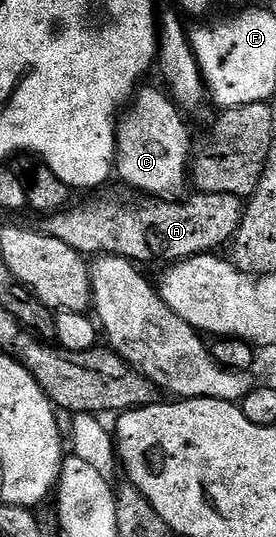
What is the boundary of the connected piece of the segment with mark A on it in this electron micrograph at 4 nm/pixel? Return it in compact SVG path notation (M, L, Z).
M193 194L184 200L152 196L93 198L82 206L73 204L49 214L44 219L43 230L83 255L115 254L119 258L128 258L134 264L147 261L149 250L157 257L169 258L168 261L174 263L193 258L196 254L220 251L220 246L228 247L237 235L246 203L230 194Z

